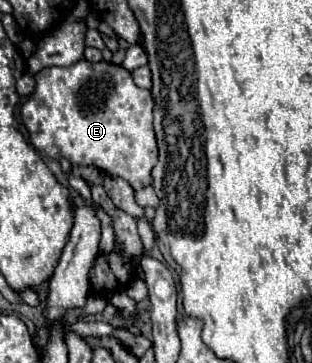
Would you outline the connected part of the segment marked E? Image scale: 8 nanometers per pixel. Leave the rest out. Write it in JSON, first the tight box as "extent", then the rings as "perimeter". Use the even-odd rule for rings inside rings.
{"extent":[21,59,159,191],"perimeter":[[[81,59],[71,67],[41,69],[35,75],[35,91],[21,105],[21,119],[33,147],[51,159],[93,165],[123,177],[135,191],[153,183],[151,171],[159,155],[153,131],[153,97],[149,89],[137,87],[131,73],[119,65]]]}

